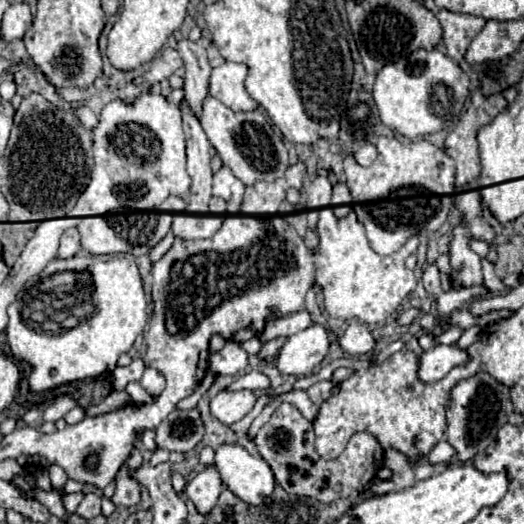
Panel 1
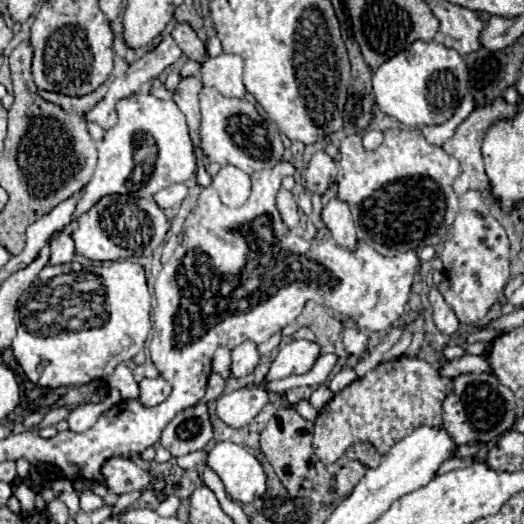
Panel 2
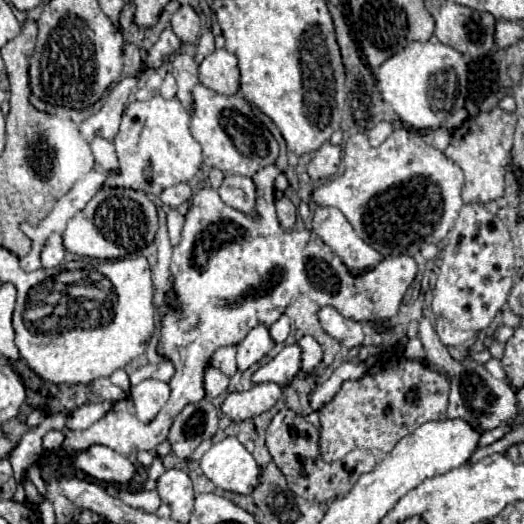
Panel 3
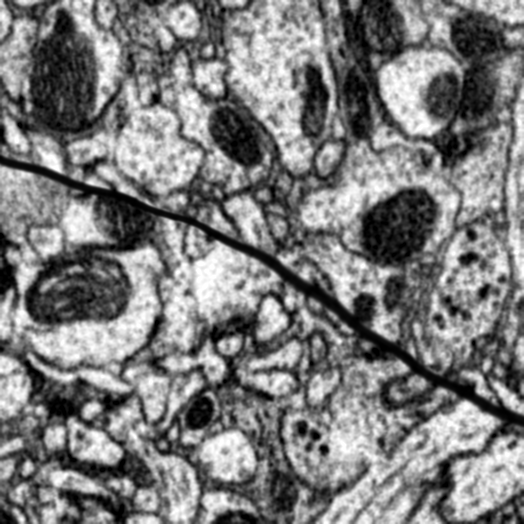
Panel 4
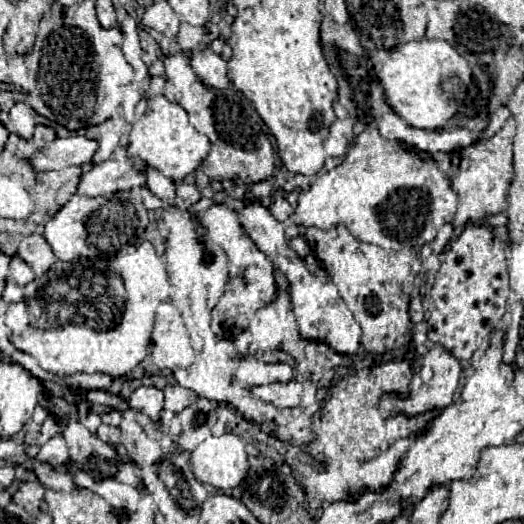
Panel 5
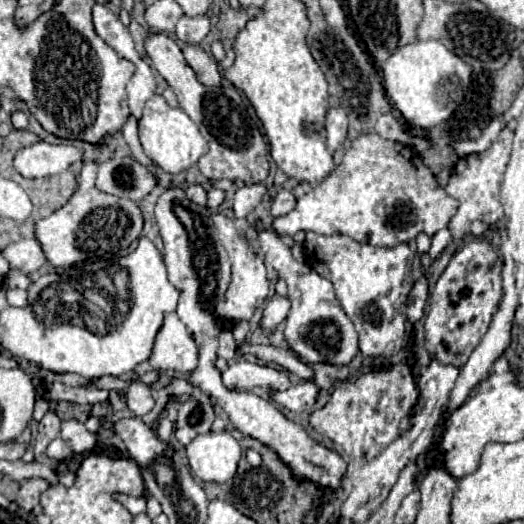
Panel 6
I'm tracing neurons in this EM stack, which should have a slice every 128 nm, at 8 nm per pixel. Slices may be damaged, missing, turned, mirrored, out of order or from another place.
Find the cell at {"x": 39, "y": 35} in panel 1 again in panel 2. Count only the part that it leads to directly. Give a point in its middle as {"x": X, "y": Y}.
{"x": 72, "y": 39}

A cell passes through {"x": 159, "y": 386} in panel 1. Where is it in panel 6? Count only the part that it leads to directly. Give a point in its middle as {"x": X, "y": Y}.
{"x": 140, "y": 402}

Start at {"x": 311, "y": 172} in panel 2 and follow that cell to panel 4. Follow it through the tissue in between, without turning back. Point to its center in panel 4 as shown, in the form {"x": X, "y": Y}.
{"x": 326, "y": 161}

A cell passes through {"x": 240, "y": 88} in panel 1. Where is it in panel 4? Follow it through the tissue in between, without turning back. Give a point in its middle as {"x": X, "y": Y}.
{"x": 209, "y": 75}

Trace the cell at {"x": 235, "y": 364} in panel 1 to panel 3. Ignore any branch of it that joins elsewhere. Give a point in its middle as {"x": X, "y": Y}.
{"x": 252, "y": 350}

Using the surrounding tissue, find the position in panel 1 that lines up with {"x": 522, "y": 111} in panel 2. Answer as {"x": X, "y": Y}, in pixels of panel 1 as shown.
{"x": 523, "y": 119}

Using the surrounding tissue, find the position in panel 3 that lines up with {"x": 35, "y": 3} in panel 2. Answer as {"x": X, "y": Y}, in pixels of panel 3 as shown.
{"x": 35, "y": 3}

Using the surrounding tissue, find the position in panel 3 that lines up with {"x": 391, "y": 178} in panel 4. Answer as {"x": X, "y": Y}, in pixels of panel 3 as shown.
{"x": 396, "y": 167}

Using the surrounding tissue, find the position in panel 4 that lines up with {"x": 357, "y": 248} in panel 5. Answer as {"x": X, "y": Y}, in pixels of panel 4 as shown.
{"x": 350, "y": 263}

